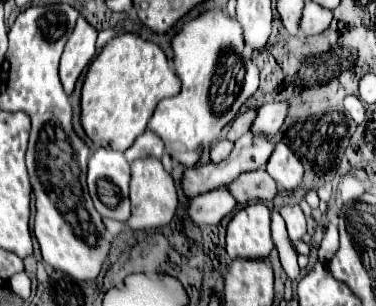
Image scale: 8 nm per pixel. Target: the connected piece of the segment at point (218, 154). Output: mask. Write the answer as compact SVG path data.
M219 141L217 145L213 145L213 149L211 149L211 159L217 163L217 161L223 161L223 159L227 159L229 157L229 153L233 151L233 145L235 143L231 143L231 141Z

